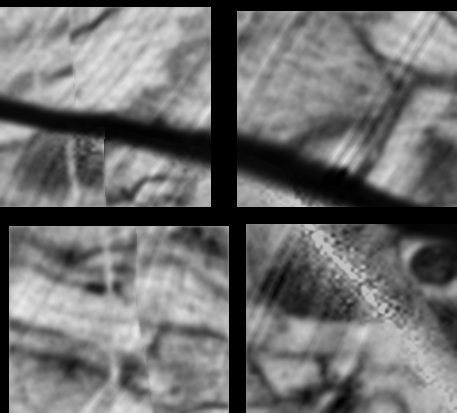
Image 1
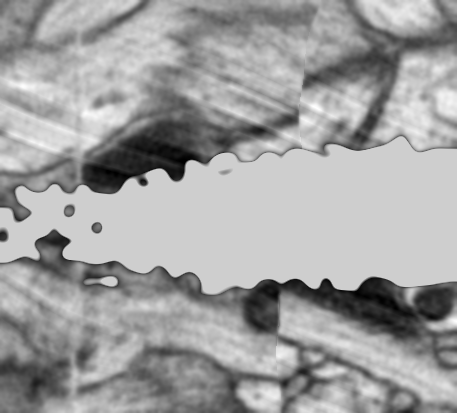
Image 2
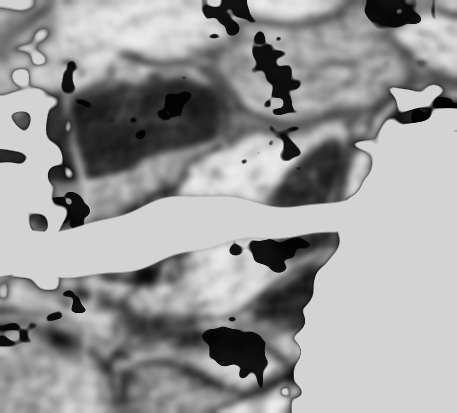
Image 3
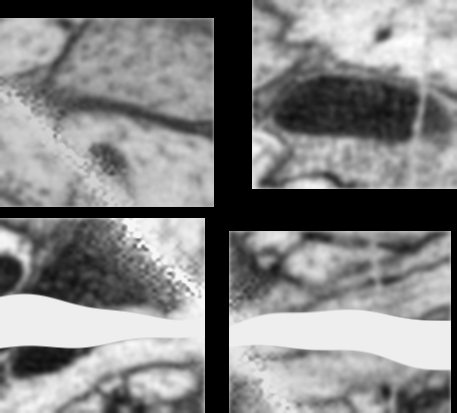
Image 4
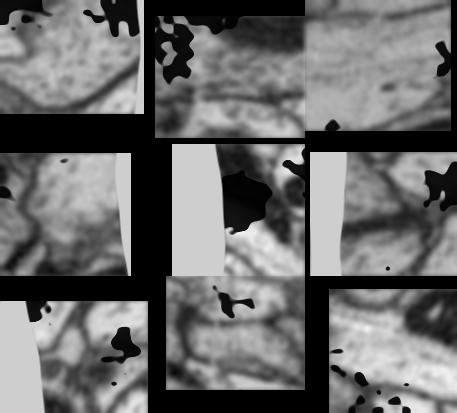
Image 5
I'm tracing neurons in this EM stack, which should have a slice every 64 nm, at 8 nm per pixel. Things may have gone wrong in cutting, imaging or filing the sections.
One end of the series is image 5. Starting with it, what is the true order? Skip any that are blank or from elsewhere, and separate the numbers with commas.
5, 2, 4, 1, 3

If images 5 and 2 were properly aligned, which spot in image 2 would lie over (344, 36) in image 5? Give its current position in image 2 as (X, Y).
(46, 61)

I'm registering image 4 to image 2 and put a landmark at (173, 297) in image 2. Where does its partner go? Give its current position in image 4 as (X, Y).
(314, 355)

